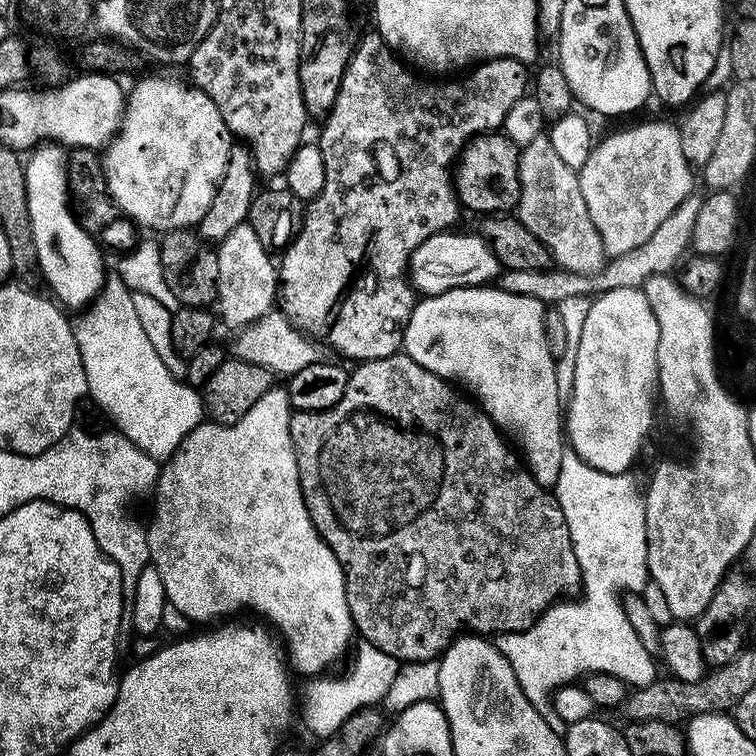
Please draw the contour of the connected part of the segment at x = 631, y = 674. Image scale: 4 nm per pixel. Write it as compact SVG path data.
M564 451L562 470L558 470L554 495L570 530L574 558L578 560L580 567L582 591L578 598L553 603L552 607L547 608L524 632L506 632L497 635L494 640L496 649L504 655L506 662L510 662L510 666L514 666L514 674L526 698L551 725L555 725L558 720L552 708L553 693L565 684L579 681L589 672L605 672L617 676L633 689L645 688L658 676L657 661L653 653L648 652L646 646L642 646L638 634L634 634L634 626L630 626L630 618L626 618L622 603L622 594L640 593L650 579L644 496L641 489L640 492L636 489L636 484L630 477L628 474L611 476L587 464L576 452Z

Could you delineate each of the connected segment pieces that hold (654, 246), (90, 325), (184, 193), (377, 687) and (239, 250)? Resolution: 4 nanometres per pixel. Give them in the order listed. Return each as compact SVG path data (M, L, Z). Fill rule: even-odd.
M699 195L688 196L676 207L674 214L670 214L670 218L666 218L666 222L662 222L662 226L658 226L658 230L654 230L646 242L642 242L642 246L634 246L634 250L626 250L626 254L611 257L598 272L567 272L559 266L546 270L504 270L498 277L499 287L510 294L541 300L545 306L558 306L566 298L575 296L592 296L623 288L643 289L646 278L671 273L685 259L692 242L700 202Z
M109 275L90 307L79 313L74 331L86 370L87 395L103 410L115 431L163 462L205 419L204 401L193 385L174 378L166 368L142 330L132 294L120 277Z
M148 76L145 80L140 80L133 86L132 92L127 93L124 106L124 119L120 125L120 130L113 138L112 143L107 145L102 152L102 163L104 166L104 179L108 186L108 194L112 197L112 203L117 209L120 208L127 219L135 222L141 229L157 228L157 233L163 234L172 231L173 228L191 229L199 225L202 214L210 210L210 202L214 198L217 186L220 185L222 174L226 170L228 155L234 143L230 135L226 122L222 122L222 114L218 114L218 106L210 102L210 98L201 88L193 86L191 83L179 84L176 80L167 80L164 76Z
M361 639L355 648L354 662L346 676L321 674L305 683L307 685L302 692L302 720L307 730L318 736L317 739L325 740L333 736L351 714L381 703L390 683L394 682L400 665L398 660Z
M245 222L238 226L216 248L218 258L218 282L216 304L219 319L231 330L239 330L253 324L258 318L273 311L278 300L278 268L271 260L269 249L258 242L258 234Z

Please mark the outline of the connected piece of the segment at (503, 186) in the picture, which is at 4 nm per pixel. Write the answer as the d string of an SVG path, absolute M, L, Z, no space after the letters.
M499 131L475 136L460 150L454 165L456 199L465 209L479 214L508 214L513 211L520 197L518 162L520 148Z

